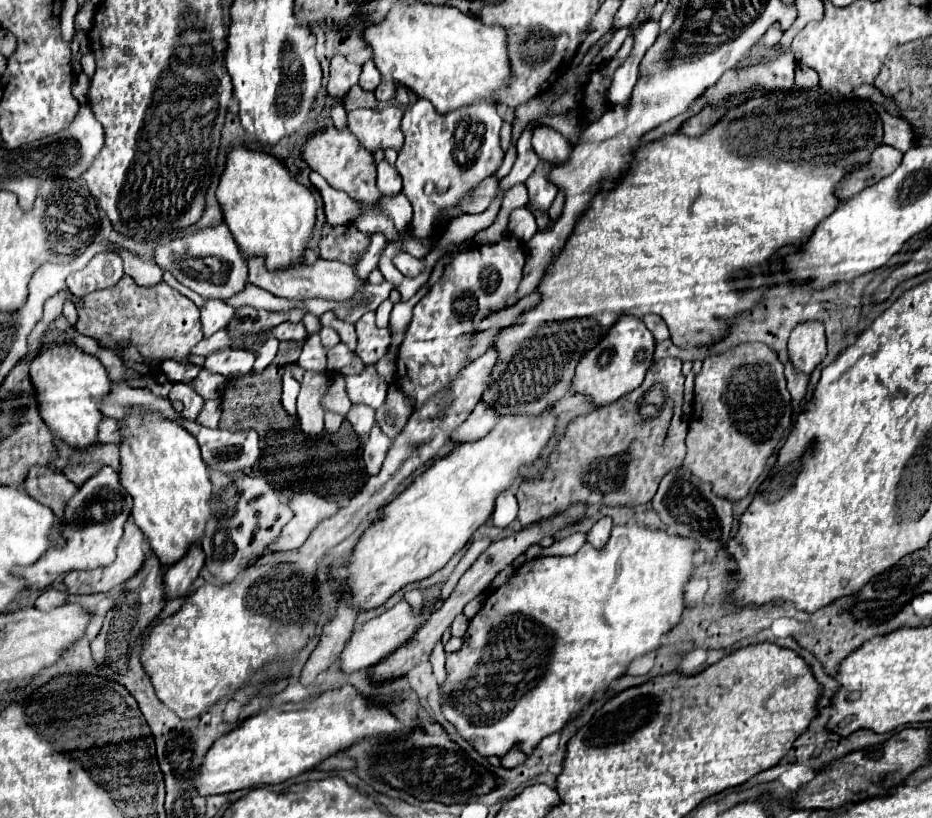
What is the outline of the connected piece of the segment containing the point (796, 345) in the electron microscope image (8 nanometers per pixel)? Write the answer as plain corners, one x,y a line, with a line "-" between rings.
821,322
799,324
789,338
789,360
797,372
811,374
827,356
825,332

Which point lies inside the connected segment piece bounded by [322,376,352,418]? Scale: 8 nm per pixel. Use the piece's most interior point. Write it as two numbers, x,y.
336,399

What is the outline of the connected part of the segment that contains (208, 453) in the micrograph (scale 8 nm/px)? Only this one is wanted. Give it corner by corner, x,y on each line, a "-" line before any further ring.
177,420
197,442
203,452
203,462
211,470
219,472
239,472
245,468
253,468
259,462
259,436
251,430
221,430
221,428
205,428
199,422

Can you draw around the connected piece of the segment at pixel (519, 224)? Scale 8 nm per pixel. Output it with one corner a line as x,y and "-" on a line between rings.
519,208
519,210
513,210
511,212
511,216
509,216
509,236
513,236
519,242
527,244
529,238
535,232
537,232
535,216
527,208

